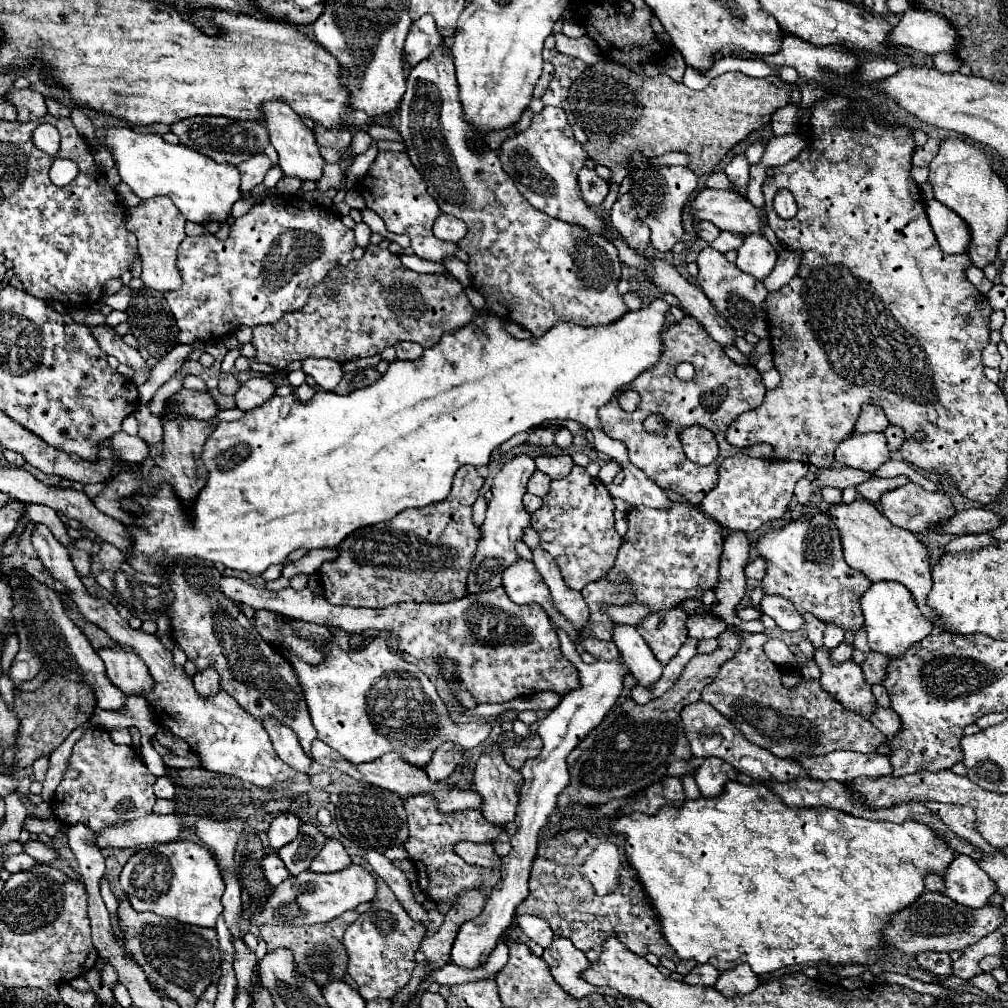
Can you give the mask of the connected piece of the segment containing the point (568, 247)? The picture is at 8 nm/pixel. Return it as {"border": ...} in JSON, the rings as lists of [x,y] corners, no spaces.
{"border":[[[445,41],[441,47],[415,65],[407,77],[407,91],[401,99],[399,125],[397,131],[407,145],[407,155],[415,169],[421,173],[429,195],[439,203],[441,211],[463,219],[467,223],[467,235],[459,241],[459,249],[469,255],[469,271],[473,277],[473,287],[483,293],[487,307],[481,313],[511,321],[531,331],[533,337],[545,335],[557,321],[569,321],[583,327],[609,325],[621,319],[629,309],[617,291],[621,279],[621,261],[613,243],[605,241],[601,235],[589,235],[583,227],[569,225],[565,221],[553,219],[535,207],[525,203],[525,197],[517,191],[509,175],[501,169],[499,157],[487,149],[475,153],[465,143],[465,133],[471,127],[463,121],[459,87],[455,79],[453,55]]]}

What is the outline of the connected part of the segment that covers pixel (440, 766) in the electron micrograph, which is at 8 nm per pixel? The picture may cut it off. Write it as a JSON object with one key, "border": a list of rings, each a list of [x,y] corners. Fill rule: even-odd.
{"border":[[[443,743],[441,747],[437,747],[437,753],[433,753],[433,759],[429,761],[429,765],[423,767],[423,771],[431,781],[443,781],[463,763],[463,755],[465,751],[461,751],[461,747]]]}

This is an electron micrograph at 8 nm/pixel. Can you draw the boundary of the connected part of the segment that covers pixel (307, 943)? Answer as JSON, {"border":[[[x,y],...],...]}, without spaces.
{"border":[[[345,911],[333,921],[319,923],[319,925],[303,925],[303,927],[275,927],[275,925],[263,925],[259,927],[259,937],[267,943],[267,953],[275,951],[279,947],[293,951],[295,957],[295,971],[313,983],[317,987],[323,987],[327,981],[341,979],[347,973],[347,951],[343,945],[343,933],[347,927],[359,917],[357,911]]]}

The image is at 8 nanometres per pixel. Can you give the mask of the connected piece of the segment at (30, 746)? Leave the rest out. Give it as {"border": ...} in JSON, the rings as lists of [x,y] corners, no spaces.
{"border":[[[59,675],[51,677],[41,689],[33,693],[19,693],[15,697],[15,709],[17,709],[15,713],[19,717],[19,731],[17,731],[17,743],[15,743],[17,753],[9,769],[13,771],[25,769],[33,765],[35,759],[55,751],[73,729],[83,725],[93,715],[95,707],[97,707],[95,693],[87,683],[69,681]]]}

